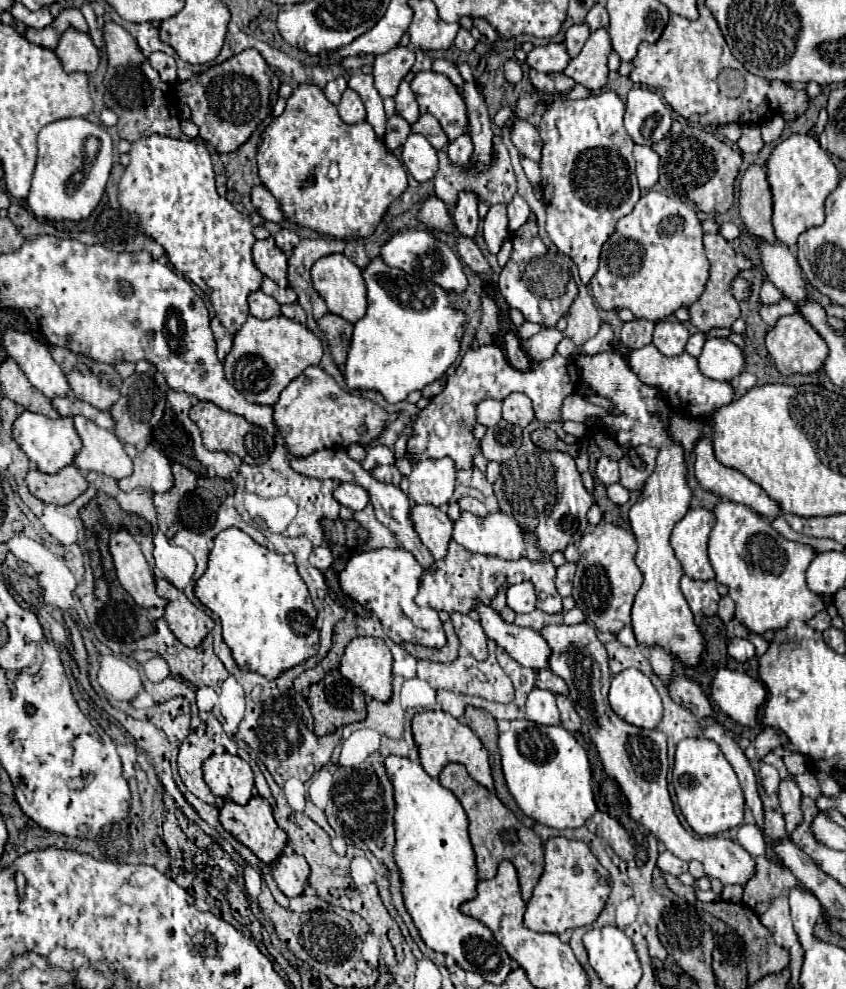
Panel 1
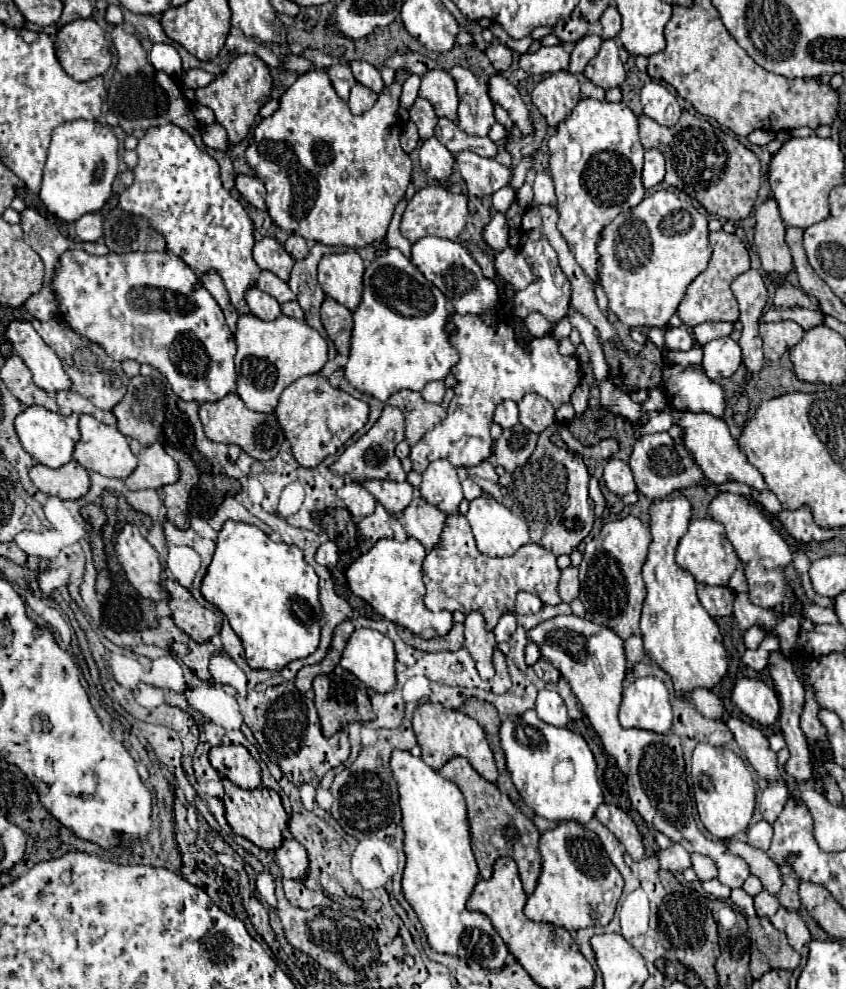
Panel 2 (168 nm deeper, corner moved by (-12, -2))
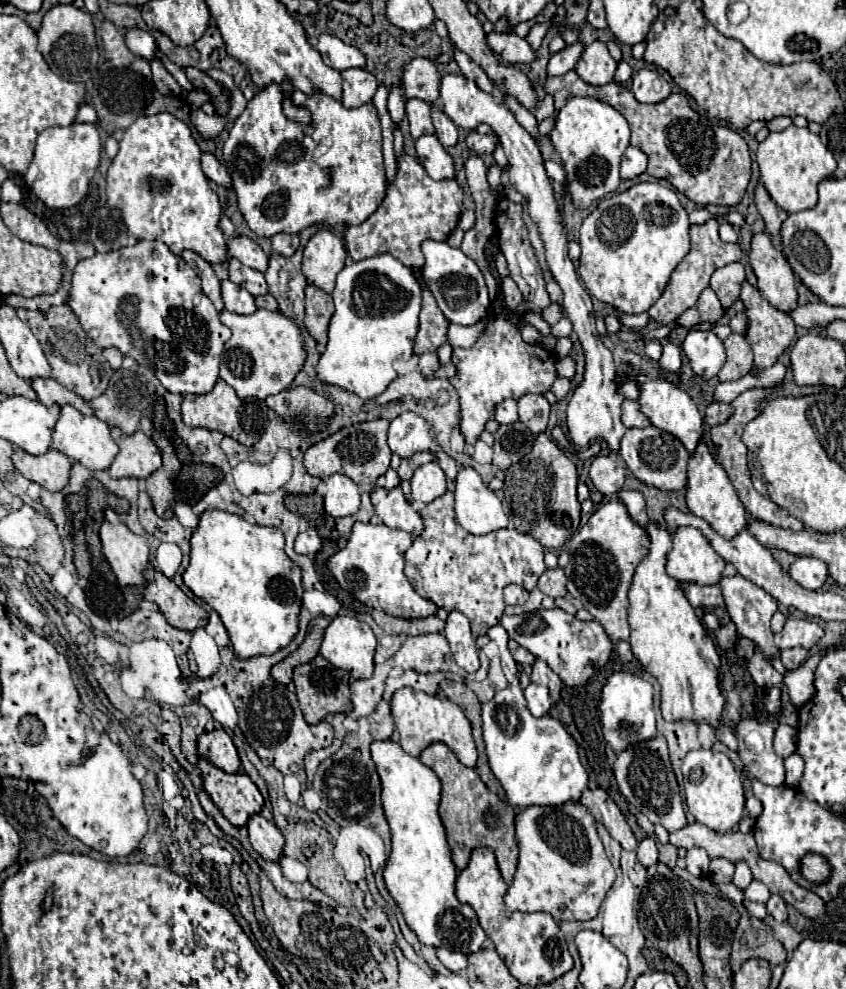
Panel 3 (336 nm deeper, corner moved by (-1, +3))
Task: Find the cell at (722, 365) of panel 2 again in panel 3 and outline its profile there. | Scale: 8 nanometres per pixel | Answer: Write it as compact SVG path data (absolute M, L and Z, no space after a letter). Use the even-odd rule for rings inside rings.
M690 331L682 343L682 351L692 371L704 381L716 377L726 361L724 345L712 331Z

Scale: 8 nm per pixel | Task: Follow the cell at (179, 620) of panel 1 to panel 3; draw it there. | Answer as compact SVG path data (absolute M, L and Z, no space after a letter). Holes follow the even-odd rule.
M148 567L144 571L146 587L144 597L148 601L158 603L166 621L176 629L194 631L198 627L206 627L208 613L198 603L194 603L172 579L160 575L160 571Z

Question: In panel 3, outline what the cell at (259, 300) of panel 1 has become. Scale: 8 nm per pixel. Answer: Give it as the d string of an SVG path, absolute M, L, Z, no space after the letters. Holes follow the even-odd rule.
M230 279L222 281L222 301L224 301L224 309L230 313L250 315L256 311L254 297L246 289L234 285Z

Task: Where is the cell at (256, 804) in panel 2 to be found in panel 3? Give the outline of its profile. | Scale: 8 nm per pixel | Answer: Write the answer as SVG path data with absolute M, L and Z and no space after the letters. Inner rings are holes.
M204 757L198 761L198 769L202 775L204 791L232 825L246 825L248 817L262 809L264 799L246 773L228 775Z

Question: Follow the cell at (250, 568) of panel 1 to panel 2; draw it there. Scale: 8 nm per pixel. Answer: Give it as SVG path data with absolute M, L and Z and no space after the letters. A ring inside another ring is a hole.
M225 522L201 594L227 616L233 632L243 642L251 668L277 672L291 660L305 658L319 648L323 612L315 570L303 560L297 546L273 542L257 526Z

